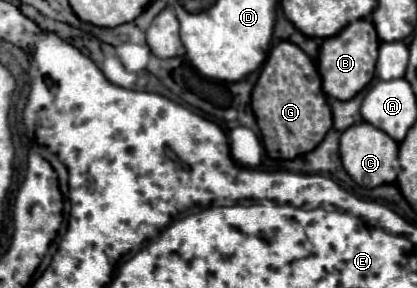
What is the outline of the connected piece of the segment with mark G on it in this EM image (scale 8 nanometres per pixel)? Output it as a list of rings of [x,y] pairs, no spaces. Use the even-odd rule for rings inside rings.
[[[285,40],[273,46],[253,88],[251,106],[259,122],[265,150],[271,158],[293,160],[311,152],[333,126],[331,108],[323,94],[321,76],[313,60],[297,44]]]

